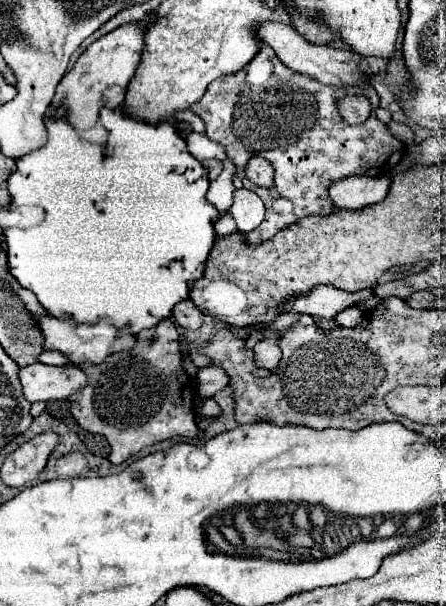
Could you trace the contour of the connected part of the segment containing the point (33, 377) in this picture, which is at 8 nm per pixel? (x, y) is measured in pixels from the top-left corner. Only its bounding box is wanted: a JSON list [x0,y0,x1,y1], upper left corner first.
[19,364,85,402]

